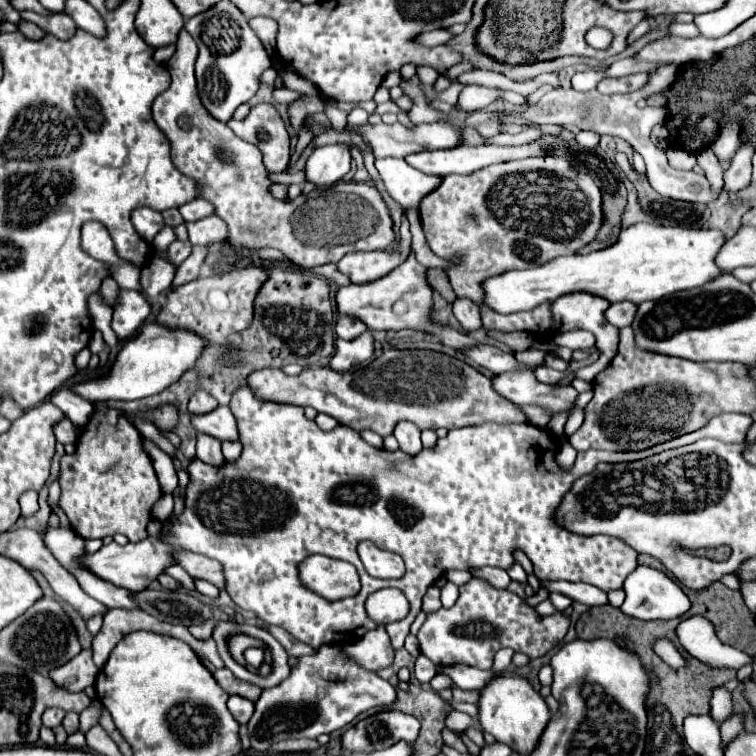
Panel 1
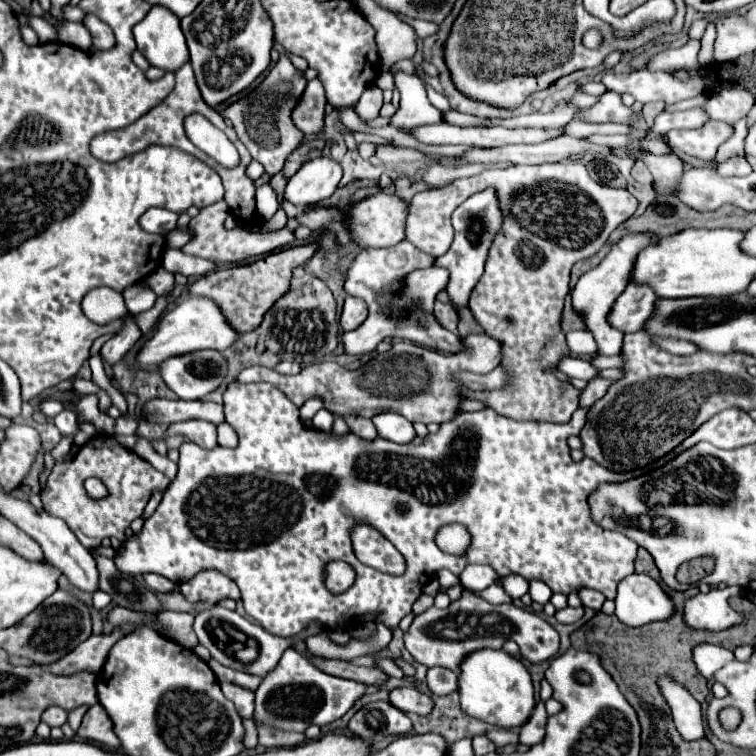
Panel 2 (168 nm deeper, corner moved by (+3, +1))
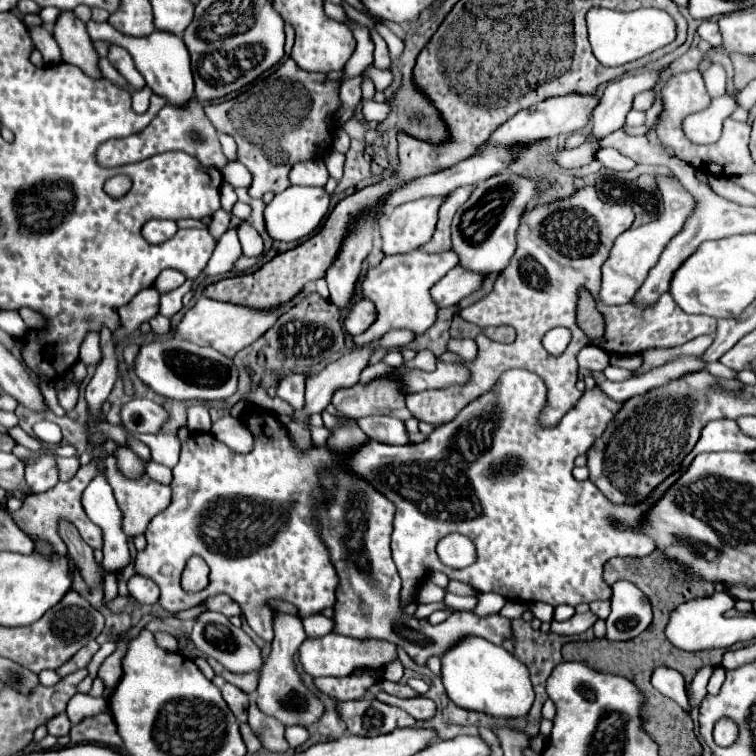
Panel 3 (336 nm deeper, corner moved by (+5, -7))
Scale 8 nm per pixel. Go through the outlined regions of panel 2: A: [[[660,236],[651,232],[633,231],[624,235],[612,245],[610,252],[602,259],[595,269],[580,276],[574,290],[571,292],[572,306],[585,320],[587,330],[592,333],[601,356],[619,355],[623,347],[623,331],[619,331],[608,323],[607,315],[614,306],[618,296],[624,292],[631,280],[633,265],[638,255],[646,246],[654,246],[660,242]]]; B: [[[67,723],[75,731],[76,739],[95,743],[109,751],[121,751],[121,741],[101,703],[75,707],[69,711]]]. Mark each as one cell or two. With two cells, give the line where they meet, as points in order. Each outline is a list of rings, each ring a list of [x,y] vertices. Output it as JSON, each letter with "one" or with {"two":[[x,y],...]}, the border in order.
{"A":"one","B":{"two":[[90,706],[81,718],[76,732]]}}

